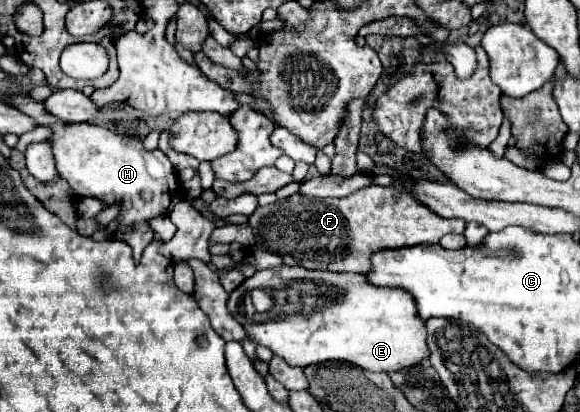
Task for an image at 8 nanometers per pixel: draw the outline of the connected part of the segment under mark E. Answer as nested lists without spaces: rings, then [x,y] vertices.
[[[280,266],[280,268],[274,268],[274,270],[262,270],[262,272],[256,272],[256,276],[252,276],[252,278],[248,278],[244,284],[240,284],[232,294],[230,294],[230,300],[228,300],[228,310],[234,314],[234,318],[246,328],[246,332],[248,332],[248,340],[252,340],[252,342],[256,342],[256,344],[264,344],[264,346],[268,346],[274,354],[278,354],[280,358],[284,358],[290,366],[310,366],[310,364],[320,364],[320,362],[328,362],[328,360],[342,360],[342,362],[350,362],[350,364],[356,364],[356,366],[360,366],[360,368],[364,368],[364,370],[370,370],[370,372],[398,372],[398,370],[402,370],[402,368],[410,368],[410,366],[418,366],[422,360],[426,360],[428,356],[430,356],[430,350],[428,350],[428,342],[426,342],[426,322],[422,320],[422,318],[418,318],[418,310],[416,310],[416,302],[414,302],[414,298],[410,298],[410,294],[406,294],[406,290],[398,290],[398,288],[378,288],[378,286],[370,286],[370,282],[366,282],[366,278],[362,278],[362,274],[357,273],[338,273],[338,272],[330,272],[330,271],[313,271],[318,272],[320,276],[322,276],[322,280],[318,280],[318,282],[314,282],[314,280],[303,280],[303,281],[311,281],[316,284],[325,284],[329,287],[335,287],[340,291],[340,294],[332,300],[332,304],[330,306],[326,306],[326,308],[322,308],[322,310],[316,310],[314,314],[310,314],[310,316],[304,316],[304,314],[292,314],[292,316],[286,316],[284,320],[268,320],[268,322],[264,322],[264,324],[254,322],[251,320],[246,320],[246,314],[242,314],[242,294],[246,294],[246,290],[254,290],[254,286],[267,286],[267,289],[271,290],[279,290],[289,285],[290,282],[294,282],[291,278],[287,278],[283,280],[284,274],[294,274],[294,278],[302,278],[302,268],[300,266]]]

